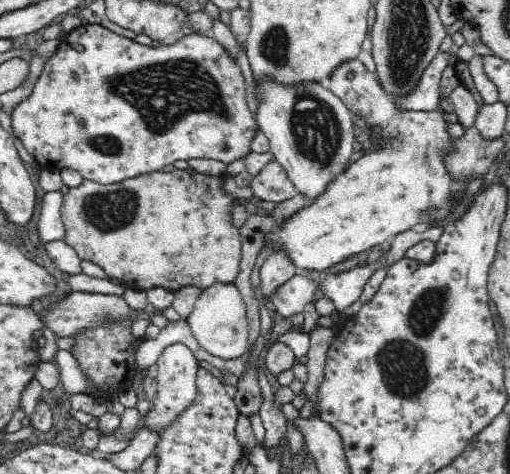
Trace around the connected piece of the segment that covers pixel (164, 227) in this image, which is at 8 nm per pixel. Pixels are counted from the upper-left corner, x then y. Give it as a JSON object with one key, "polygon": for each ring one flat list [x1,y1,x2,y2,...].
{"polygon":[[188,166,186,169,177,169,174,168,170,173,162,173,162,171,153,171,152,173,144,174,136,177,136,179,127,179,124,183,112,183,110,185,104,185,100,183,95,183,89,181,87,179,83,179,82,183,80,183,79,187,72,187,66,191,66,195,63,195,63,205,61,209,62,219,64,220,64,224,66,224,66,230,68,230,68,237,66,237,66,243,73,247,76,250,76,253,82,257,83,260,90,260,94,263,100,265,102,269,106,272,108,278,116,278,122,280,128,288,130,289,138,289,138,290,151,290,154,287,160,287,161,289,166,289,170,292,180,291,182,287,197,287,198,289,208,289,208,287,214,285,214,283,232,283,238,279,238,273,240,273,240,259,242,257,242,247,244,243,244,238,242,238,241,228,236,228,232,221,234,221,234,209,236,209,237,199,234,199,226,189,224,189,224,185,226,185,227,174,224,172,210,172,204,173,196,171,192,169,192,167]]}

